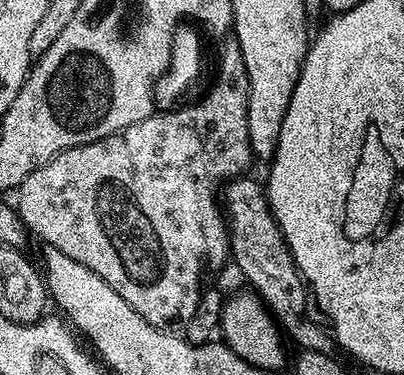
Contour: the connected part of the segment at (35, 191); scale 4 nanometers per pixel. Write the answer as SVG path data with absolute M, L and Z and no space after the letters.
M233 38L222 41L221 51L217 56L217 75L206 92L207 97L197 101L196 104L184 103L178 108L156 111L141 122L131 124L124 132L106 136L103 140L94 140L88 144L63 149L49 162L45 162L45 166L30 172L20 182L17 189L17 195L19 195L17 213L23 221L24 229L30 235L32 232L33 235L40 236L46 247L61 250L61 254L69 254L73 262L81 266L89 266L93 274L101 274L101 278L105 278L105 282L109 282L109 286L113 286L113 290L117 290L117 294L121 294L121 298L125 298L125 302L129 302L129 306L133 306L133 310L137 310L137 314L141 314L145 322L168 330L174 329L176 327L174 324L186 325L187 320L193 318L193 310L197 310L199 296L205 287L203 275L210 268L219 270L228 263L231 242L227 239L227 221L221 207L221 189L228 180L244 175L248 171L247 167L250 166L251 160L253 161L249 142L249 118L247 117L249 74L245 70L245 58L241 58L241 46Z

